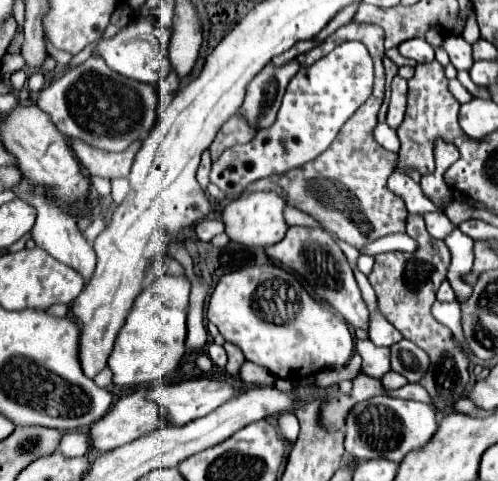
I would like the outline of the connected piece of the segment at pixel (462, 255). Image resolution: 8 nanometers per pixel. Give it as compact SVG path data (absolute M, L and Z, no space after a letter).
M454 228L448 234L448 248L452 254L452 262L448 268L448 282L452 290L456 292L456 300L464 304L472 296L472 288L466 286L462 280L462 274L468 274L472 270L474 262L474 240L466 234L462 234L458 228Z

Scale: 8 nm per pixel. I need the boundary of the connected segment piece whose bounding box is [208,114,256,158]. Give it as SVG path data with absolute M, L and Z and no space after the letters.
M234 114L228 122L222 124L222 128L218 130L214 142L210 144L210 156L218 158L226 148L234 146L234 144L244 144L250 142L250 138L254 138L256 128L250 126L246 122L246 118L242 114Z

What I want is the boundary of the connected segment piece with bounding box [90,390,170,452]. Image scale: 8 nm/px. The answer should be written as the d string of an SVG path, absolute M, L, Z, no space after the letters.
M136 390L136 392L120 398L116 402L116 406L104 418L100 418L98 422L94 422L92 428L90 428L92 446L98 448L98 450L102 450L102 452L108 452L108 450L114 450L118 446L124 446L124 444L140 438L146 432L170 426L170 418L168 418L166 408L158 406L156 402L150 402L150 398L146 398L148 392L150 390Z

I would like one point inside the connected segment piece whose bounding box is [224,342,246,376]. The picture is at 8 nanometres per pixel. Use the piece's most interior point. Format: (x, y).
(235, 357)

